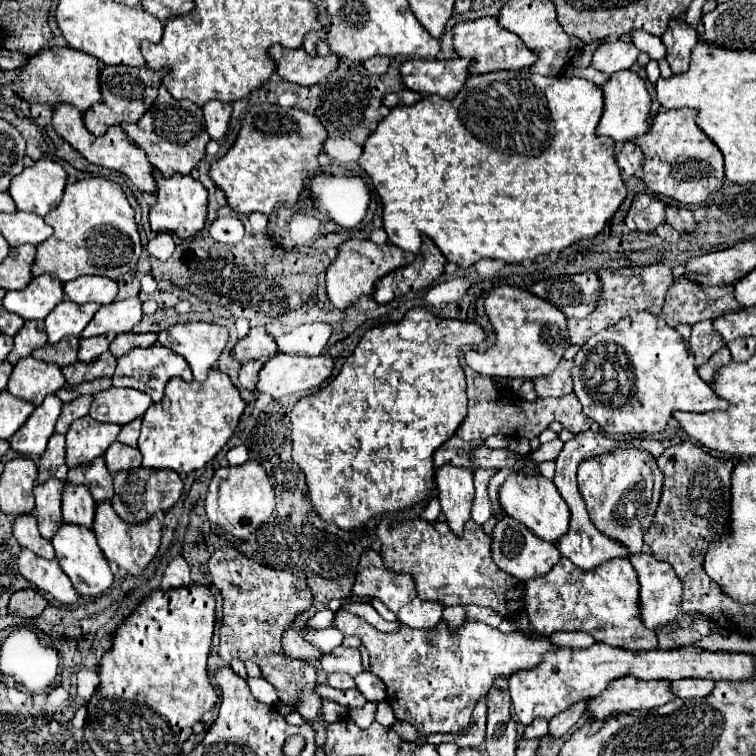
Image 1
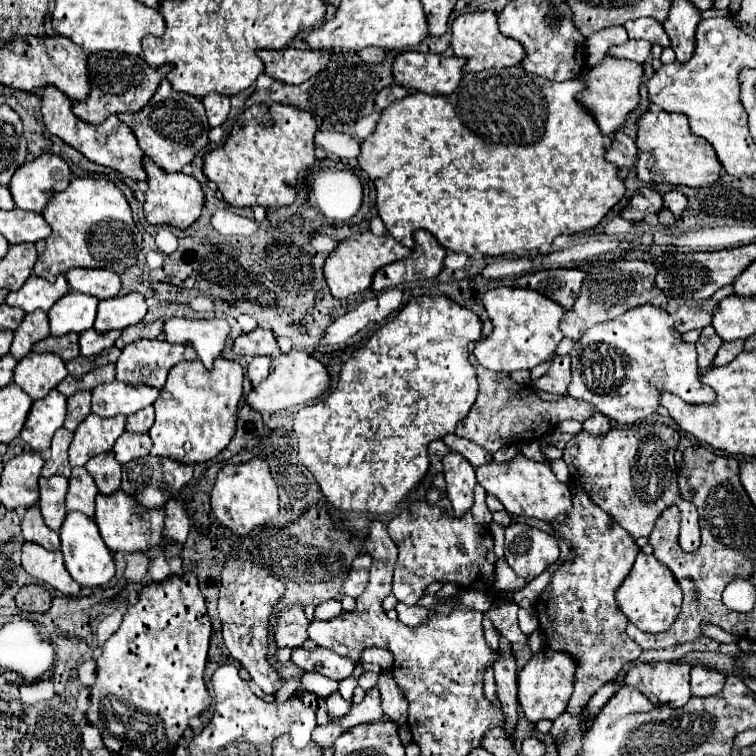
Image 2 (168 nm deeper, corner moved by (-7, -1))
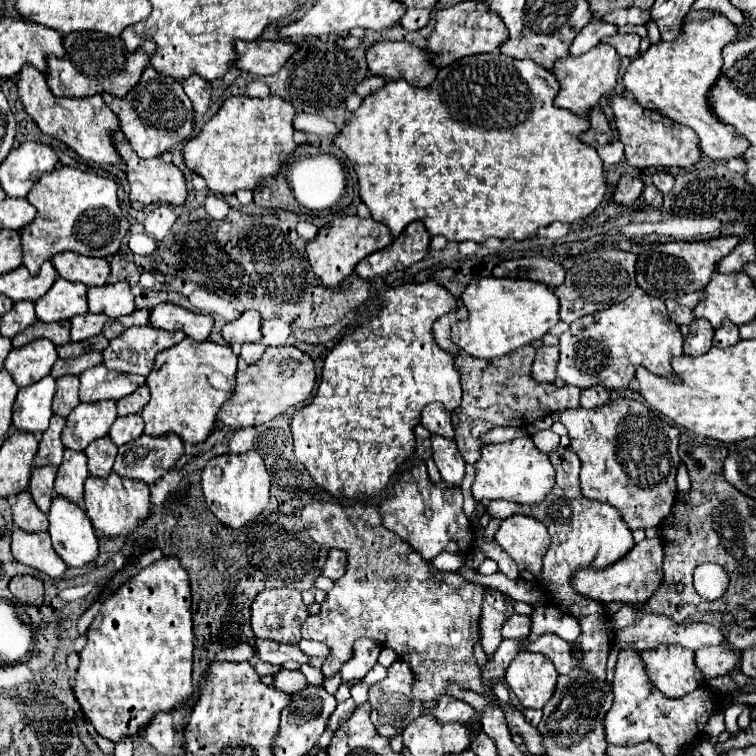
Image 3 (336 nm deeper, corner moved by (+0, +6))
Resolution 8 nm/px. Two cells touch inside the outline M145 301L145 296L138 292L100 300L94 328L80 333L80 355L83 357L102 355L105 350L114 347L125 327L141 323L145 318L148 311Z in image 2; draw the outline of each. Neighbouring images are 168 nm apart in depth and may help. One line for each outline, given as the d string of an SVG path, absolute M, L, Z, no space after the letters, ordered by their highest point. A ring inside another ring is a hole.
M138 292L100 300L94 329L99 333L105 333L112 330L123 330L129 325L141 323L148 311L145 301L145 296Z
M94 328L80 333L79 348L83 357L102 355L105 350L114 347L117 339L120 338L122 330L112 330L99 333Z

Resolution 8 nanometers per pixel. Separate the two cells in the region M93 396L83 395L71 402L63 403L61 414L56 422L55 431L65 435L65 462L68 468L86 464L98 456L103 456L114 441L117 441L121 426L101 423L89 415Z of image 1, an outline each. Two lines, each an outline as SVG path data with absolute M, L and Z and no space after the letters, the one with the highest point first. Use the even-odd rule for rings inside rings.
M83 395L71 402L63 403L61 414L56 422L55 431L58 434L65 435L74 420L89 415L92 399L93 396Z
M90 415L74 420L65 434L66 466L74 468L103 456L120 431L120 425L97 422Z

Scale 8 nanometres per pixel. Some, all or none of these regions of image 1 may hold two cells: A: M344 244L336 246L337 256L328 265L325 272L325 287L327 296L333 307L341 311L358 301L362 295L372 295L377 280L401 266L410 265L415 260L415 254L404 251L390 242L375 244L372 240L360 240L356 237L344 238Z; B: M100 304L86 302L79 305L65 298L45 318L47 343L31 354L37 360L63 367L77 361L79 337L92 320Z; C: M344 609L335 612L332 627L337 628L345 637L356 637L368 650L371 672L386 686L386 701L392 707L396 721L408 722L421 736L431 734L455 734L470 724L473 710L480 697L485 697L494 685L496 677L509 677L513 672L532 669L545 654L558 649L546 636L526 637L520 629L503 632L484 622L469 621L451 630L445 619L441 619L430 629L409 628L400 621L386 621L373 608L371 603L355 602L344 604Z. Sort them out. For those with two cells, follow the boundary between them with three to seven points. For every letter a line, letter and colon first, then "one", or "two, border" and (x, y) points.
A: one
B: two, border (78, 337), (66, 335), (56, 343), (46, 343)
C: two, border (343, 609), (349, 613), (360, 615), (380, 631), (394, 630), (401, 625)

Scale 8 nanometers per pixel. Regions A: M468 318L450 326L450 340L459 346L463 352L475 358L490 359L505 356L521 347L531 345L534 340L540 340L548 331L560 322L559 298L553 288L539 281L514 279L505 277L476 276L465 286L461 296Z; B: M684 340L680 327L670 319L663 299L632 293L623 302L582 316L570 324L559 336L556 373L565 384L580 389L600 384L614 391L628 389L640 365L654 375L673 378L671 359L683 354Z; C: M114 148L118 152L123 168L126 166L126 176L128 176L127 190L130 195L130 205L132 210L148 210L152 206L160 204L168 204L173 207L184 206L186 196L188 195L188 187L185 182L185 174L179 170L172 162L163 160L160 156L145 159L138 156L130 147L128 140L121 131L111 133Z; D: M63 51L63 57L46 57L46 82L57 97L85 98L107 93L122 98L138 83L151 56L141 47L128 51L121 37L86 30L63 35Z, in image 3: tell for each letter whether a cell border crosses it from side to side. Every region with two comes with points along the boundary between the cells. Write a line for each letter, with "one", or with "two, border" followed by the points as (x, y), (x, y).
A: one
B: one
C: one
D: one

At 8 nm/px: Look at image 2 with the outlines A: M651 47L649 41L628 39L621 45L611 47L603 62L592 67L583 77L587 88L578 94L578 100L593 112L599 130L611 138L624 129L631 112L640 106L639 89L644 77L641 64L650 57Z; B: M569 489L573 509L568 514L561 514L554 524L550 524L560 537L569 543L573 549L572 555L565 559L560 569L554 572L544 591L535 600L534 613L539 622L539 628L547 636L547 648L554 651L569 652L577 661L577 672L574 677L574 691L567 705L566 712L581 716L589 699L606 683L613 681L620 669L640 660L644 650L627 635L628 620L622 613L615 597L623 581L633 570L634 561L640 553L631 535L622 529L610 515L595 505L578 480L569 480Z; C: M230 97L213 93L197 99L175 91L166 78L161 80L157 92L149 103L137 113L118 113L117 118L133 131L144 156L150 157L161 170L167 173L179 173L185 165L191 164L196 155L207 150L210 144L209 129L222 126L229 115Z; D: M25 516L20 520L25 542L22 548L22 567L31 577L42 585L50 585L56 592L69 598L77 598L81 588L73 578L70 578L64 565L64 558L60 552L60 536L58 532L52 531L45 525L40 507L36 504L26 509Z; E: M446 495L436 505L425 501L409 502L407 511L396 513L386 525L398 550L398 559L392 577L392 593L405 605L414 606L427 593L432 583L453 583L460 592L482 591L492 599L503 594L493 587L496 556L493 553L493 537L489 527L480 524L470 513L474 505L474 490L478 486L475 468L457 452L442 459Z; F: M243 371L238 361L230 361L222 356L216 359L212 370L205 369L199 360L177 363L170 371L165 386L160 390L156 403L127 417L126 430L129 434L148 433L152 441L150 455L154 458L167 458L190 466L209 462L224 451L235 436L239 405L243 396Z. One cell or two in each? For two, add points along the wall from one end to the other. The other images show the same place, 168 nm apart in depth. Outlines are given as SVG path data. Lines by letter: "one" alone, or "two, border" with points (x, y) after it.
A: two, border (608, 53), (615, 58), (623, 58), (640, 64)
B: one
C: two, border (201, 99), (200, 101), (204, 107), (210, 127)
D: two, border (25, 542), (34, 542), (49, 550), (59, 551)
E: two, border (447, 497), (454, 513), (458, 517), (467, 511), (469, 512)
F: two, border (153, 406), (154, 419), (148, 432)

